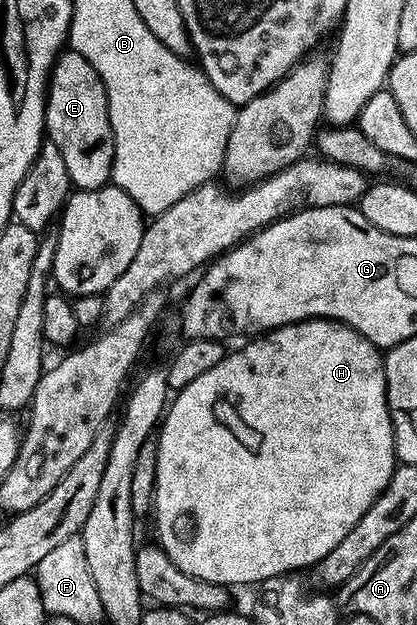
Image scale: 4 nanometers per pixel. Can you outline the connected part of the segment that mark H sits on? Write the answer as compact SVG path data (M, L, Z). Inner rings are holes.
M304 319L285 327L275 327L263 337L245 342L241 351L229 350L214 369L202 373L195 381L190 381L186 389L175 392L166 408L166 414L158 427L156 452L158 453L158 473L156 474L156 498L154 500L154 520L160 534L159 546L186 573L211 583L253 583L259 585L275 575L299 572L299 567L311 568L319 563L326 553L358 525L362 513L374 505L374 501L386 489L390 477L395 473L398 460L392 422L388 412L386 397L386 377L381 348L375 347L366 337L362 337L352 327L337 323L334 319Z

